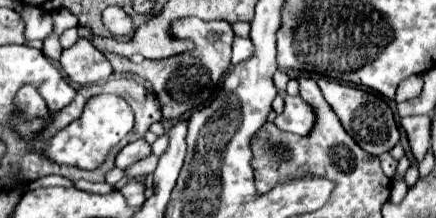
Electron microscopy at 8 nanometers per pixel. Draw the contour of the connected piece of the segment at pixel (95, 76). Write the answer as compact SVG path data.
M80 37L74 47L62 51L60 65L66 71L68 79L78 85L94 85L112 77L110 63L86 37Z

